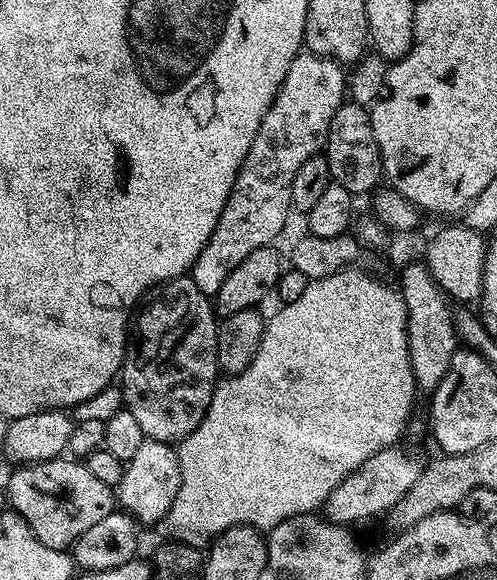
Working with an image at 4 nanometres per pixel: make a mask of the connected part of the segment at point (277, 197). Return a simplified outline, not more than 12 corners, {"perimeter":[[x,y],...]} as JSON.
{"perimeter":[[300,53],[192,268],[215,296],[292,215],[326,146],[343,64]]}

